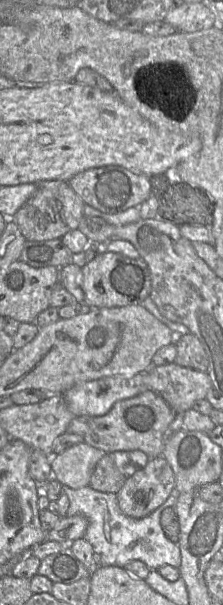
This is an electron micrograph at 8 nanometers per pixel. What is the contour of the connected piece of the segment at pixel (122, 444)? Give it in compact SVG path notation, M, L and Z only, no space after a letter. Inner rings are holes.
M146 390L133 398L116 402L107 414L92 417L89 428L83 435L84 442L106 454L140 450L153 459L162 456L168 428L175 416L176 412L159 394Z

